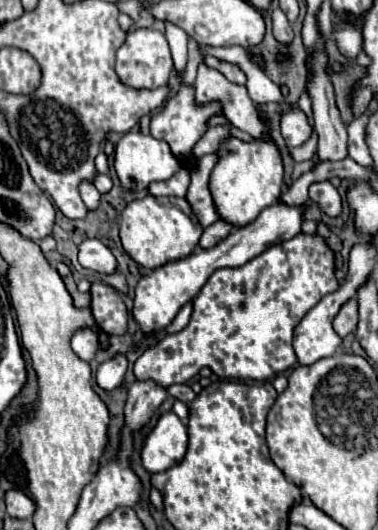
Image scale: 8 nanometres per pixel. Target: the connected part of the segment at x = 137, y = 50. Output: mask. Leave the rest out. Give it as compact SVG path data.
M140 28L128 32L124 44L116 52L116 74L124 86L134 90L154 90L164 86L170 78L172 68L174 64L164 34L152 28Z

